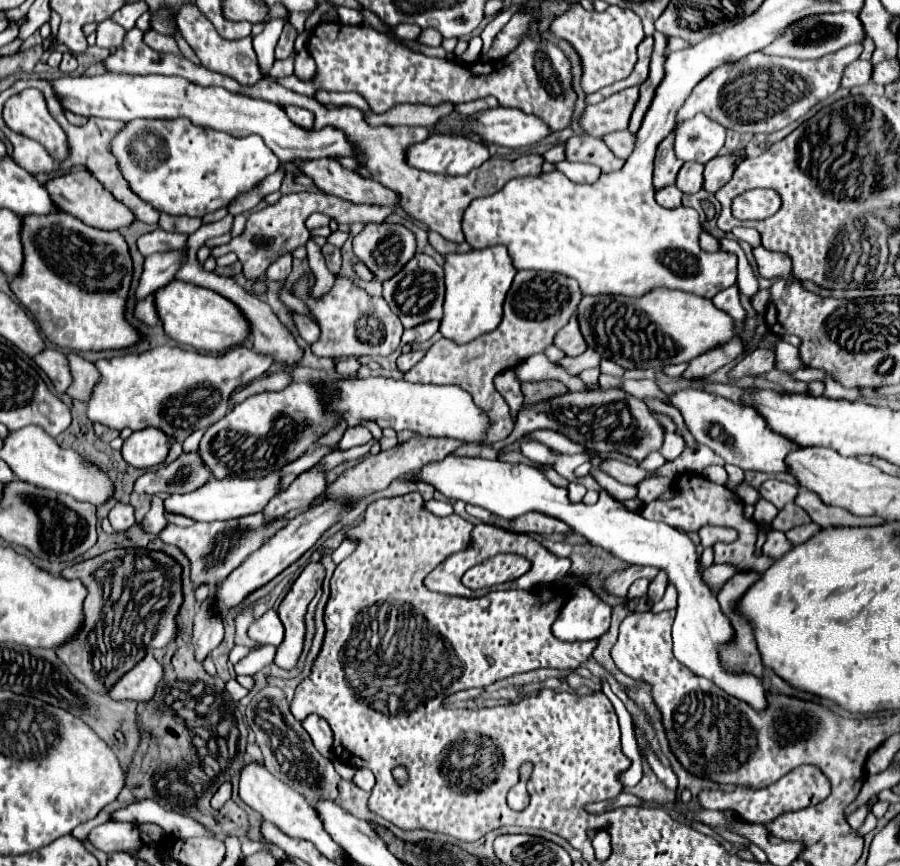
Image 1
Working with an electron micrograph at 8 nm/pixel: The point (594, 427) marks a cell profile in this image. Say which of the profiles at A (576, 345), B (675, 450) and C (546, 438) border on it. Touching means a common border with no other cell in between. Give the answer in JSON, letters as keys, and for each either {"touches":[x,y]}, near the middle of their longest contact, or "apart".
{"A":"apart","B":{"touches":[662,442]},"C":{"touches":[562,434]}}

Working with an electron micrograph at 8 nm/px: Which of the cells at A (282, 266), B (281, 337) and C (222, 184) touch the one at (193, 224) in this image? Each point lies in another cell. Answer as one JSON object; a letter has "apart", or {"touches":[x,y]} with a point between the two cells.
{"A":"apart","B":{"touches":[195,230]},"C":{"touches":[181,215]}}

